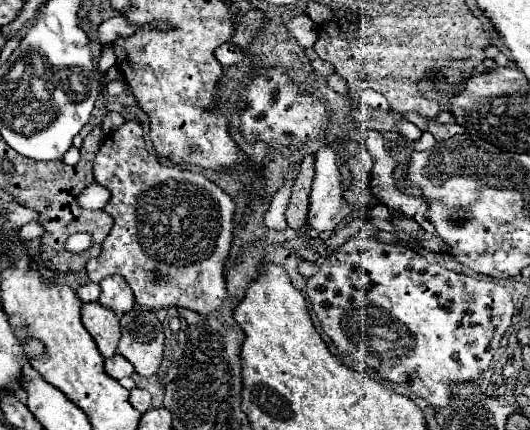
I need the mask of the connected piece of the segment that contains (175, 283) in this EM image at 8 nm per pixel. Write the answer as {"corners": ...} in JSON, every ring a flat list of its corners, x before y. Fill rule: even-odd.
{"corners":[[135,120,125,122,103,142,93,162,93,178,97,184,111,190,111,200,103,210,113,216,115,224,103,242,101,254,97,258,89,258,85,266,89,280,101,282,111,274,121,274,131,286,135,302,141,306,153,310,181,306,201,316,217,312,225,298,223,262,231,244,231,216,235,208,233,200,203,174,159,164,157,156,147,152,143,128]]}

